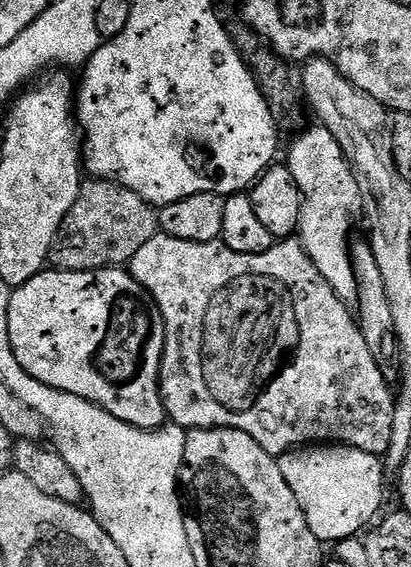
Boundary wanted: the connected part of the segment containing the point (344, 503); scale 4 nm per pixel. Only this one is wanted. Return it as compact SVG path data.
M344 444L302 446L285 452L277 460L287 486L291 486L291 494L299 498L311 534L322 542L345 540L378 519L381 487L385 484L381 464L378 457L358 448L346 448Z

